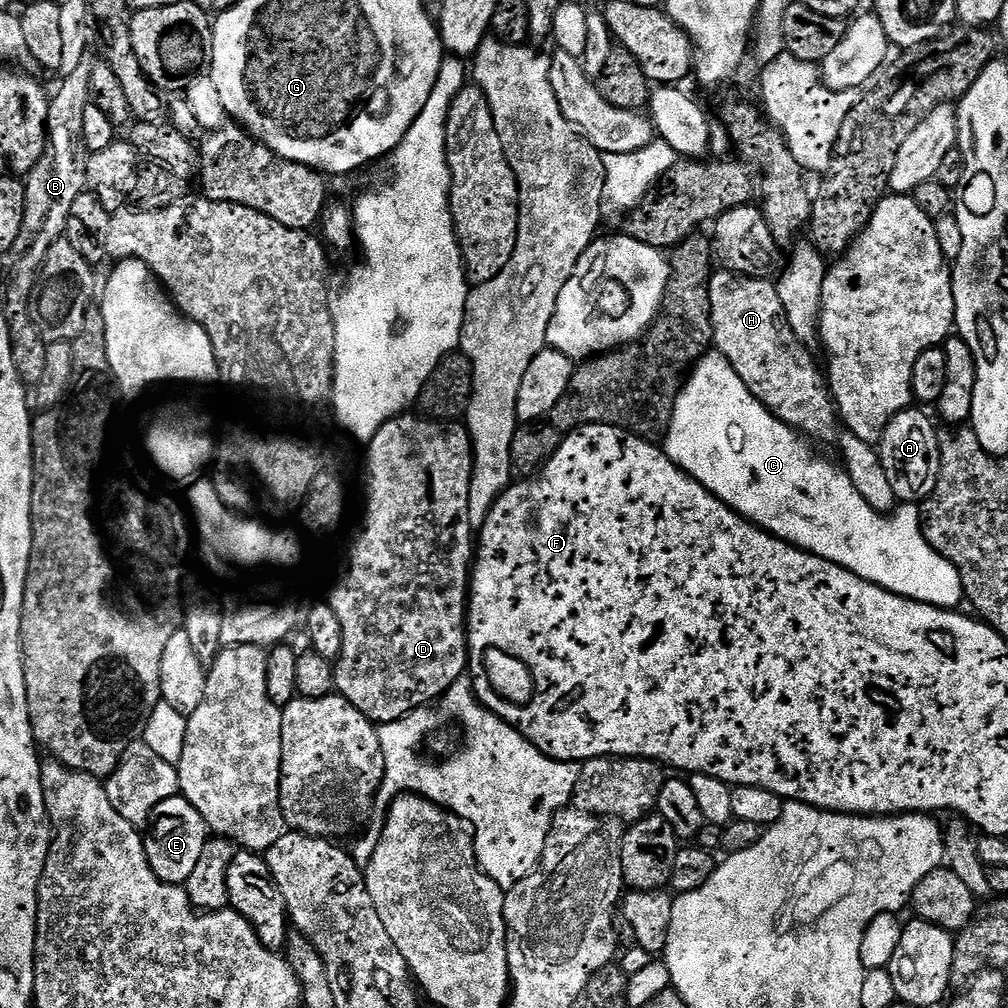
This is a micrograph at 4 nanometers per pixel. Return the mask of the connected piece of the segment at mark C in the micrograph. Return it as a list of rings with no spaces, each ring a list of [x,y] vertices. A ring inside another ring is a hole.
[[[712,350],[705,354],[685,380],[662,447],[687,476],[694,477],[739,516],[779,540],[818,558],[826,558],[888,592],[933,604],[936,608],[956,610],[961,607],[964,587],[960,571],[946,557],[935,553],[925,540],[921,509],[915,503],[904,502],[888,515],[874,510],[874,506],[854,490],[854,482],[850,482],[843,467],[836,465],[835,468],[830,461],[815,456],[813,445],[807,439],[798,438],[796,429],[783,424],[774,413],[766,410],[766,406],[750,394],[746,382],[738,378],[734,366],[730,366],[728,359],[719,352]]]

